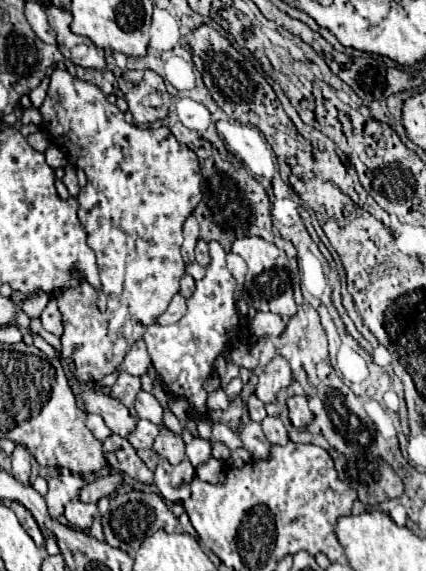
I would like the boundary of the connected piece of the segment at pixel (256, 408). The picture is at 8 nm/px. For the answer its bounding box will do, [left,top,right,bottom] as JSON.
[247,394,267,422]

